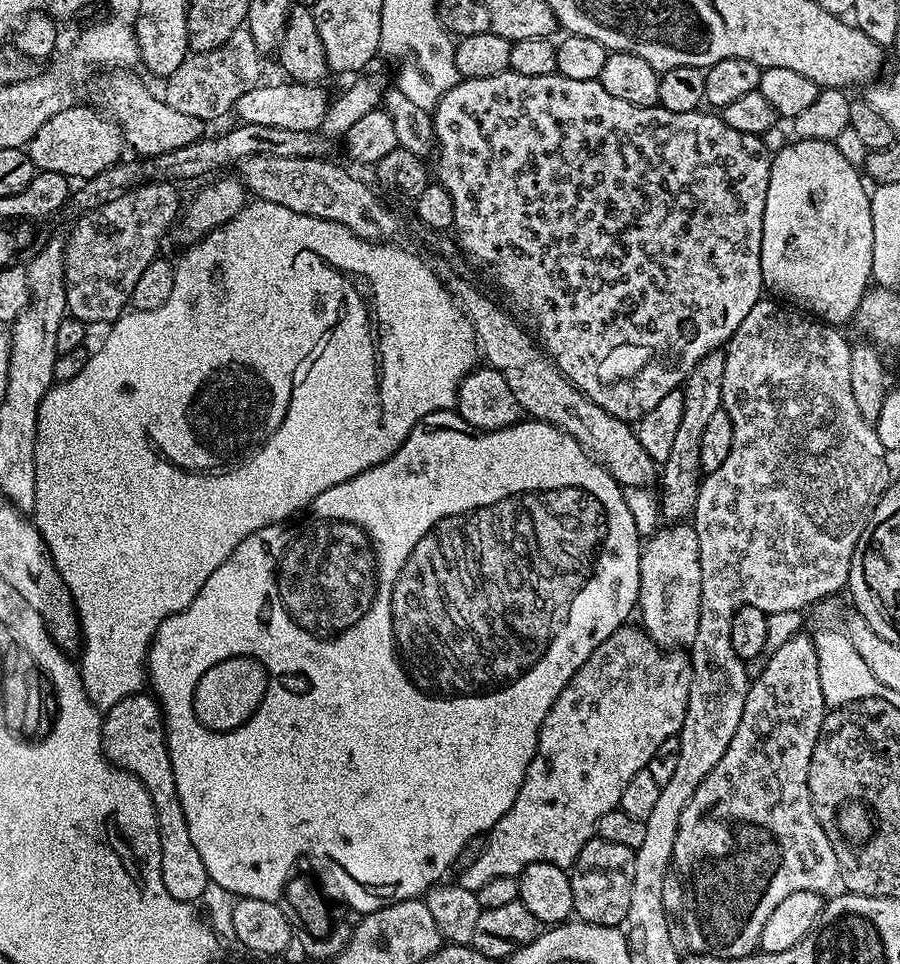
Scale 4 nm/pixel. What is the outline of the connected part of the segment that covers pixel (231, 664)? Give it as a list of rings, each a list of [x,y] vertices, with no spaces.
[[[235,656],[212,666],[199,679],[194,692],[195,716],[207,729],[229,732],[245,724],[264,700],[268,674],[260,662],[249,656]]]

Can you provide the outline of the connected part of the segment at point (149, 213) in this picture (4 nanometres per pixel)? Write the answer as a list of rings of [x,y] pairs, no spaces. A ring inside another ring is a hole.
[[[163,180],[139,184],[138,187],[122,194],[122,198],[114,198],[114,202],[106,202],[97,209],[90,209],[77,215],[76,225],[73,226],[72,233],[67,233],[64,241],[67,315],[80,319],[87,326],[93,324],[108,326],[119,316],[124,315],[134,294],[134,285],[138,283],[138,278],[142,278],[142,270],[146,270],[146,266],[150,266],[150,262],[157,259],[159,252],[156,251],[159,250],[168,227],[172,223],[172,227],[177,223],[182,200],[180,204],[180,196],[176,193],[176,188],[175,183]]]

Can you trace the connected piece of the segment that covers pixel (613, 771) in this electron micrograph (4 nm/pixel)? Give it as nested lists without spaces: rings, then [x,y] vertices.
[[[625,626],[610,634],[584,660],[584,665],[568,677],[568,685],[561,690],[560,697],[552,701],[540,727],[535,756],[513,806],[487,833],[484,851],[474,865],[459,873],[458,882],[464,889],[476,892],[493,878],[517,877],[525,866],[536,861],[571,869],[586,842],[593,839],[603,814],[619,807],[627,783],[636,773],[647,769],[654,750],[666,738],[679,733],[690,698],[692,657],[684,650],[659,647],[643,627],[635,627]]]

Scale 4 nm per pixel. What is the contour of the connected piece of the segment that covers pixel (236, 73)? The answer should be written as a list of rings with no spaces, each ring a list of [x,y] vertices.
[[[247,27],[234,30],[222,46],[205,52],[192,52],[164,81],[162,98],[173,110],[181,114],[190,114],[190,118],[198,118],[205,122],[216,120],[219,116],[231,113],[235,109],[238,98],[246,94],[246,90],[257,87],[261,83],[260,60],[262,54],[254,46],[254,38]]]

